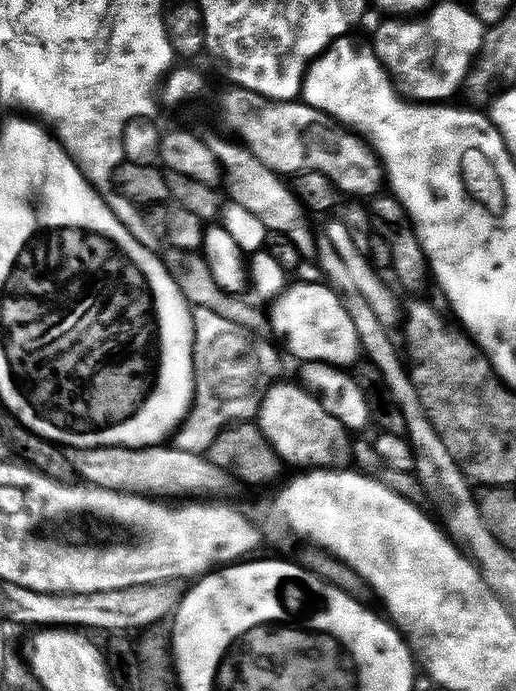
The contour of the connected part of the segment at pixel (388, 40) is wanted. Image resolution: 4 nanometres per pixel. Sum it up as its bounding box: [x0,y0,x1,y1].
[372,4,477,103]

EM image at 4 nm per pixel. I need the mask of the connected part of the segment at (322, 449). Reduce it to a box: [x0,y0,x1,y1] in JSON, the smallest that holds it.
[258,383,353,470]

